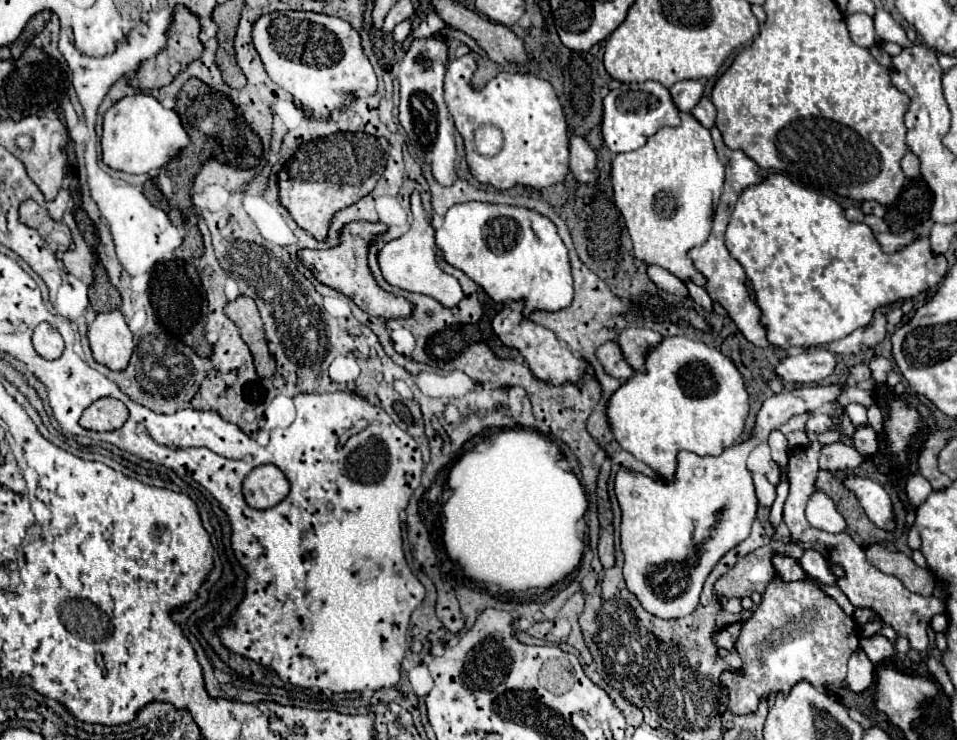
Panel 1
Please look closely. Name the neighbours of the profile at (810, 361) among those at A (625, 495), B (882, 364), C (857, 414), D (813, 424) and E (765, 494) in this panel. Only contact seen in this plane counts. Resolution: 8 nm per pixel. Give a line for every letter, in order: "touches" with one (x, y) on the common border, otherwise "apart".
A: touches (806, 384)
B: apart
C: apart
D: apart
E: apart

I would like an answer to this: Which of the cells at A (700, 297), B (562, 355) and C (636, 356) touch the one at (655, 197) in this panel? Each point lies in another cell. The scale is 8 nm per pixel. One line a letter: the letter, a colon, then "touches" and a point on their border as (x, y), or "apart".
A: touches (695, 284)
B: apart
C: apart

